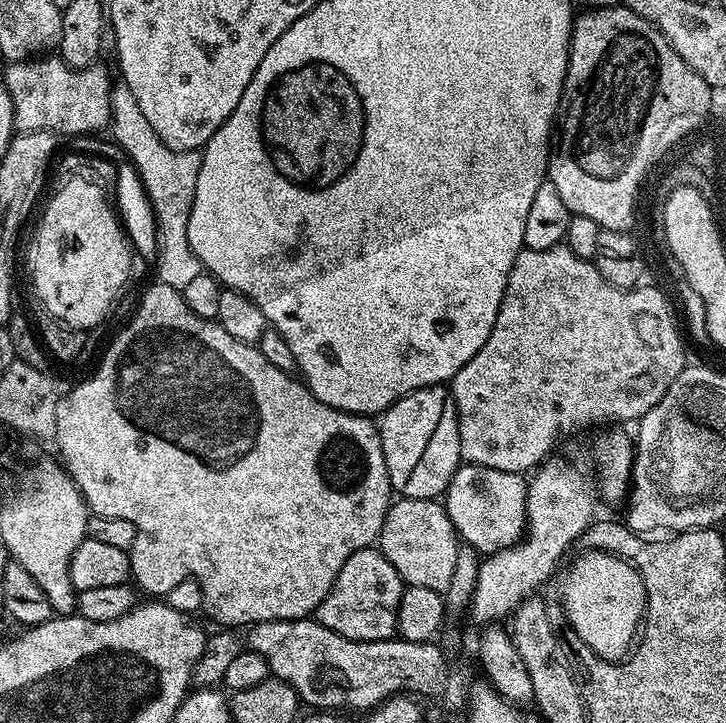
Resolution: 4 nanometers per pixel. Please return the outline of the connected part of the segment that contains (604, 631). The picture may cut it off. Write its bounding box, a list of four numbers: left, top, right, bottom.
[561,552,647,661]

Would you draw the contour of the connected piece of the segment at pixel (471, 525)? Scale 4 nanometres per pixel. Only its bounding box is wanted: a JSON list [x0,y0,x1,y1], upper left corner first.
[442,462,528,554]

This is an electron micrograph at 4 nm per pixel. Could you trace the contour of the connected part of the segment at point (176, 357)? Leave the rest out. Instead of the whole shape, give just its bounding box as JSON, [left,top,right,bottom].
[54,282,394,626]

